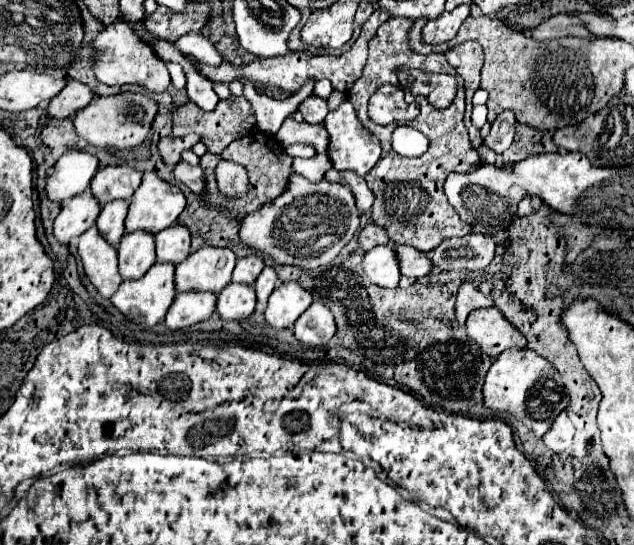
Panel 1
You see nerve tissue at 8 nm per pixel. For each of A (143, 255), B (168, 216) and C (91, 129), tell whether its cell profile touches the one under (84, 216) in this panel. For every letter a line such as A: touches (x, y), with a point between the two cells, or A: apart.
A: apart
B: apart
C: apart

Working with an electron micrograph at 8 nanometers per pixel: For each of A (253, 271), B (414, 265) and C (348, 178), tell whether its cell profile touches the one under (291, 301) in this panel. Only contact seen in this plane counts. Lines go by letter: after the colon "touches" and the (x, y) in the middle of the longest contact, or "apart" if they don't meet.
A: apart
B: apart
C: apart

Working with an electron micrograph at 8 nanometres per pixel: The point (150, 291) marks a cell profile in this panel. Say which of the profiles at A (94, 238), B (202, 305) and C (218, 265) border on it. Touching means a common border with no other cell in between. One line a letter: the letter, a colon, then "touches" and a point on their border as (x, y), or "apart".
A: touches (116, 290)
B: touches (169, 307)
C: touches (173, 280)

